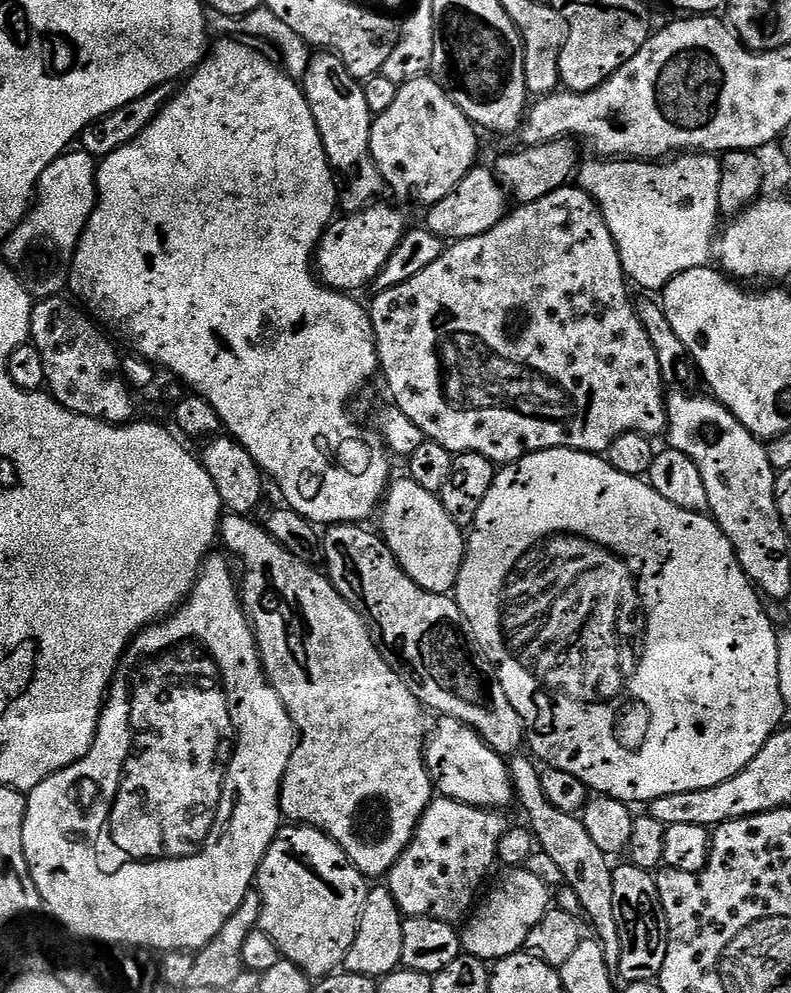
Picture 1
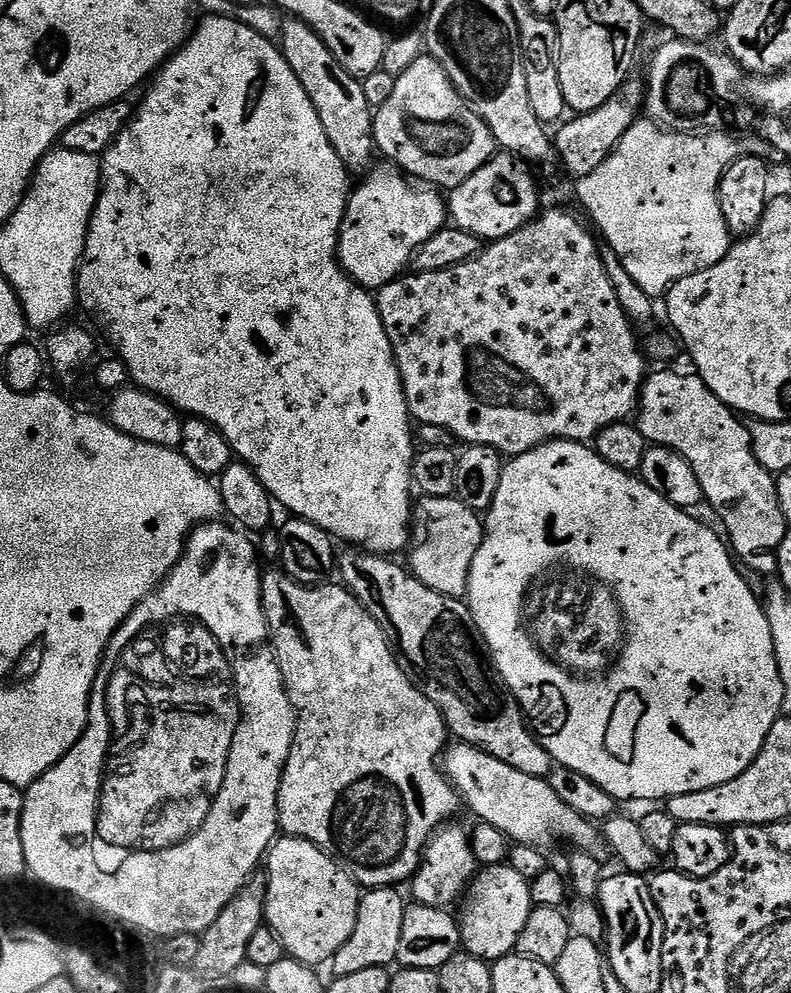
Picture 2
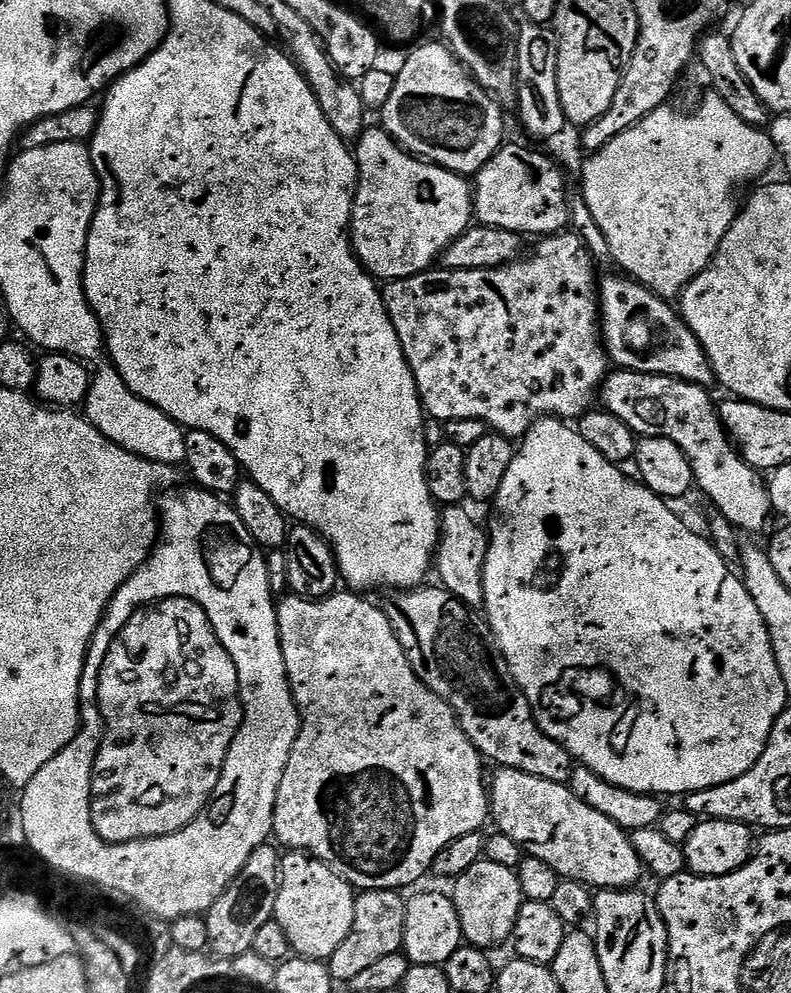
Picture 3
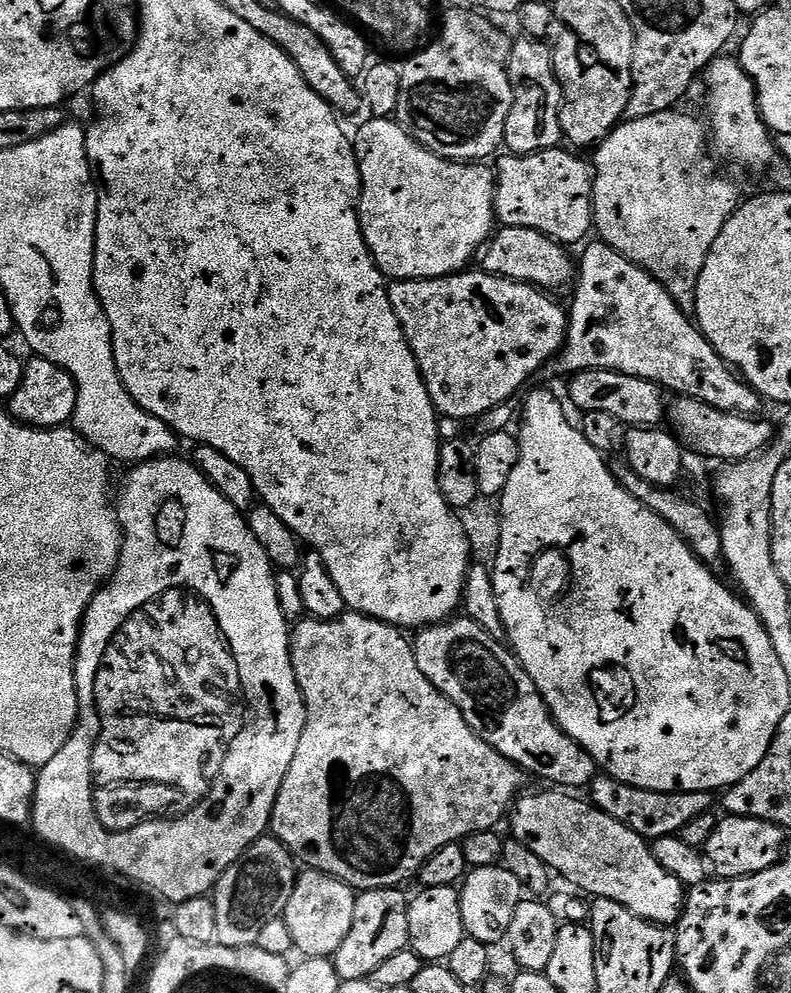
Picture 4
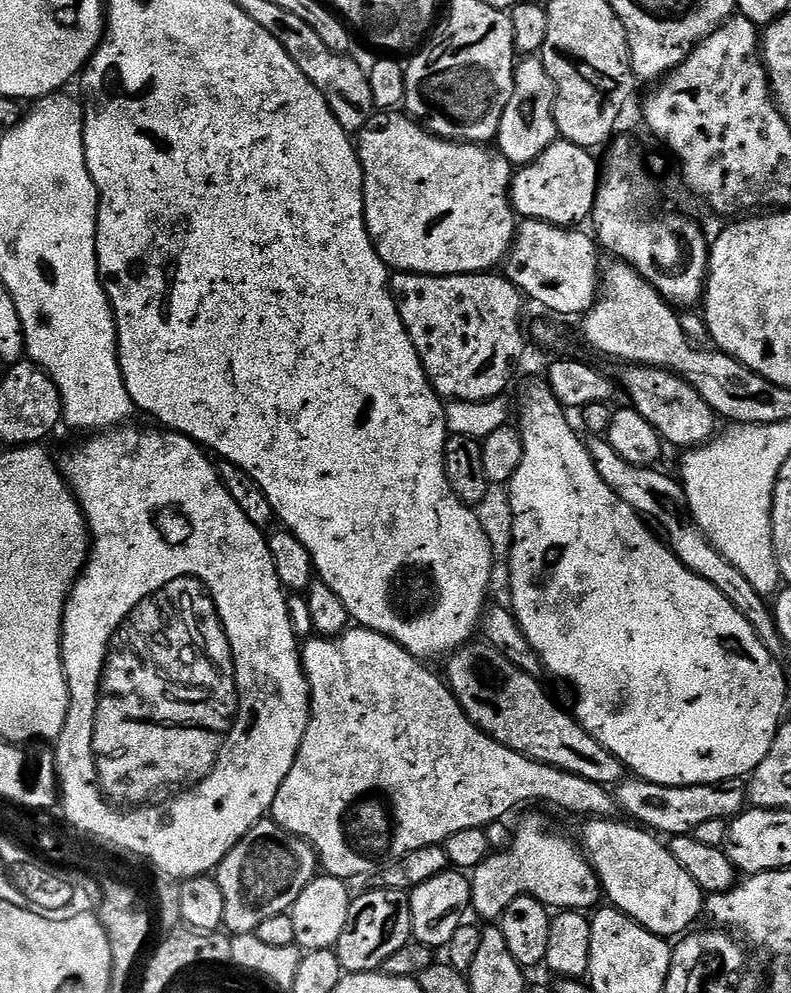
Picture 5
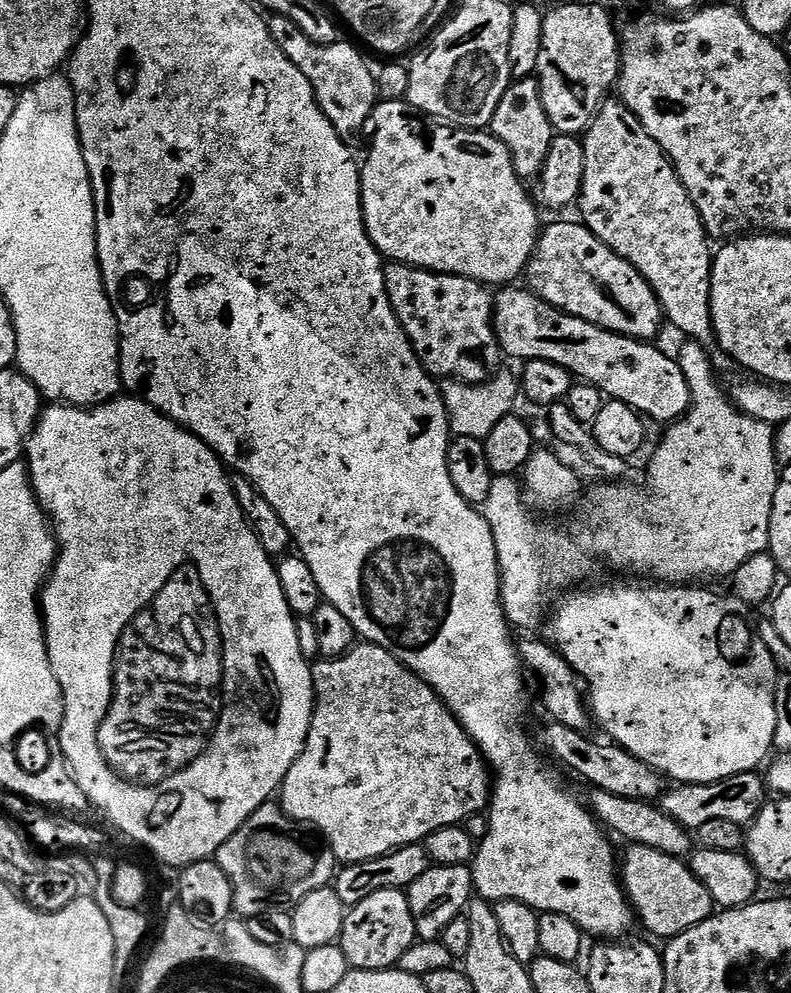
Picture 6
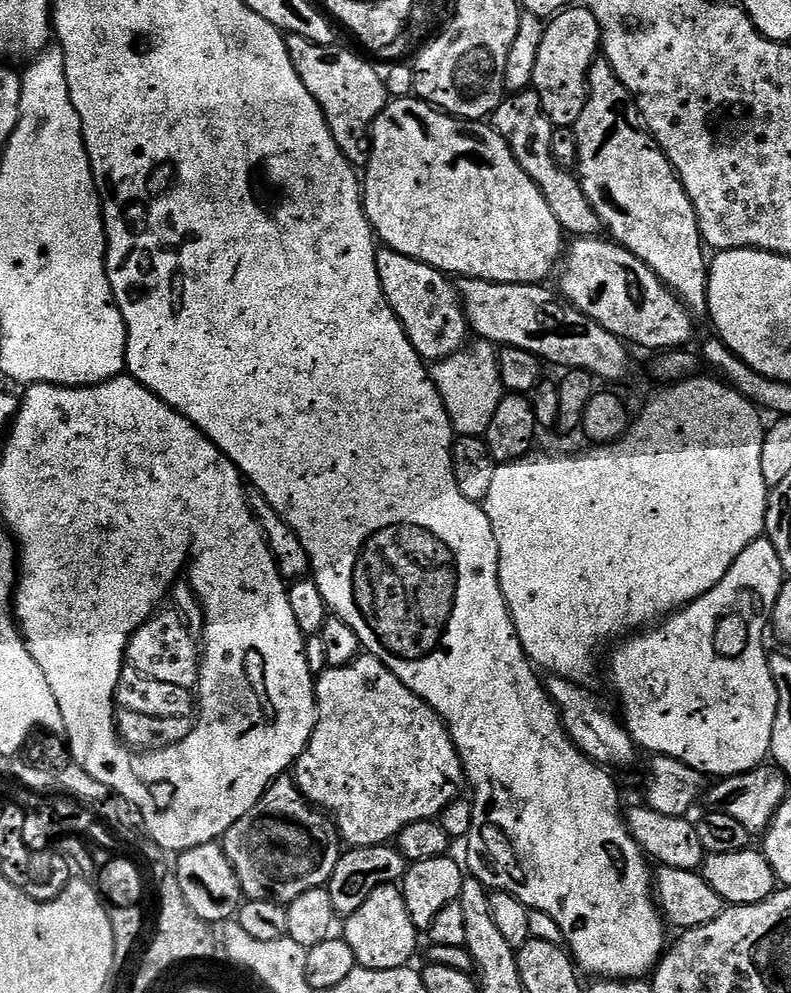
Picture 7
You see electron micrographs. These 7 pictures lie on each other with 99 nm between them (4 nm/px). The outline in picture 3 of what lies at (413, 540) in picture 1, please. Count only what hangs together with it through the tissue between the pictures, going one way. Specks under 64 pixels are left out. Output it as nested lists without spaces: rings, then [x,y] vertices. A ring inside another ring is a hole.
[[[448,506],[443,509],[440,517],[440,544],[434,553],[434,572],[440,575],[439,583],[452,596],[457,596],[463,604],[473,610],[484,606],[484,559],[488,553],[489,533],[467,512],[464,506]]]

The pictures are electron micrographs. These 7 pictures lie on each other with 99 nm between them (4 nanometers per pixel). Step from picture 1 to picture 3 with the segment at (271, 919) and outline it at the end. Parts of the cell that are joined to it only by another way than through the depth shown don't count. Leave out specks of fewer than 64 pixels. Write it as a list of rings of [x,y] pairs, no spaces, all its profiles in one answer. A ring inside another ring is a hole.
[[[289,851],[287,855],[280,862],[280,889],[274,919],[282,926],[297,957],[327,962],[334,950],[346,942],[346,934],[350,934],[350,926],[354,926],[357,893],[321,860],[302,852]]]

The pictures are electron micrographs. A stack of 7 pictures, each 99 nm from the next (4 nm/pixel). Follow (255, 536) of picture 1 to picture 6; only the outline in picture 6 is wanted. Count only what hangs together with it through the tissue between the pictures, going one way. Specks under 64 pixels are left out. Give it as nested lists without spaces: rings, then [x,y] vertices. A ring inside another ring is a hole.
[[[360,642],[337,660],[321,659],[313,663],[312,681],[316,687],[316,709],[312,711],[312,725],[299,758],[294,762],[294,766],[290,766],[283,784],[278,789],[278,803],[284,813],[296,823],[311,826],[319,832],[328,841],[341,865],[370,862],[374,858],[397,852],[399,848],[419,844],[427,840],[430,834],[446,826],[463,825],[470,817],[483,813],[489,807],[494,776],[488,761],[466,734],[464,727],[457,722],[454,713],[436,695],[436,691],[422,677],[415,676],[402,662],[398,662],[394,654],[382,650],[382,646],[377,644]],[[592,788],[589,793],[588,800],[586,799],[587,807],[613,837],[621,836],[622,839],[628,840],[624,842],[629,845],[650,846],[650,850],[662,850],[662,854],[681,858],[687,857],[693,851],[693,833],[683,828],[678,822],[674,822],[674,818],[670,818],[670,814],[661,811],[655,803],[618,798],[618,794],[610,794],[601,788]]]

